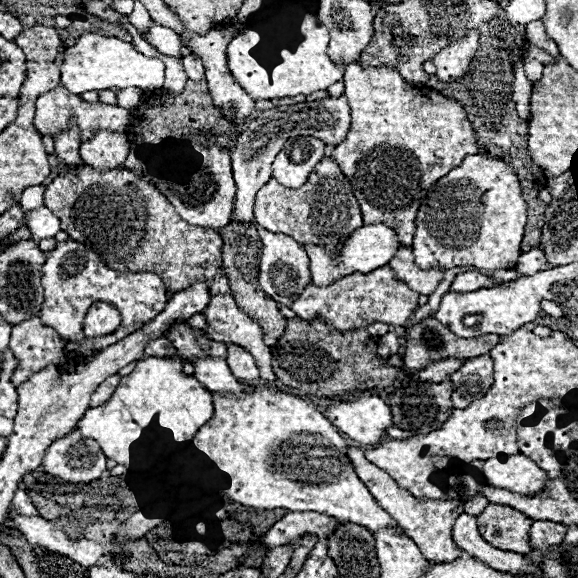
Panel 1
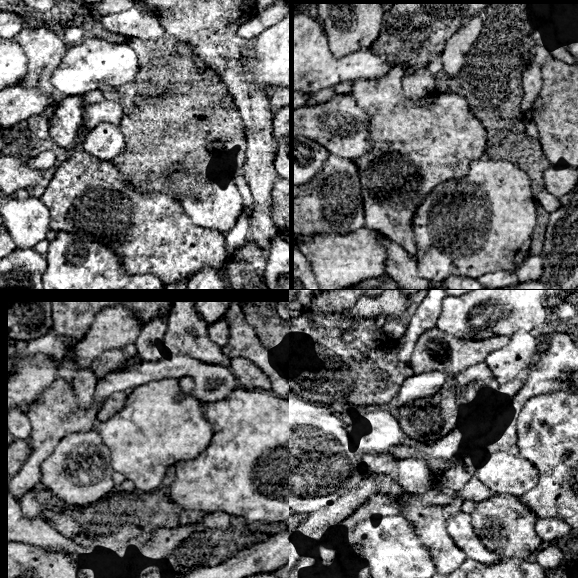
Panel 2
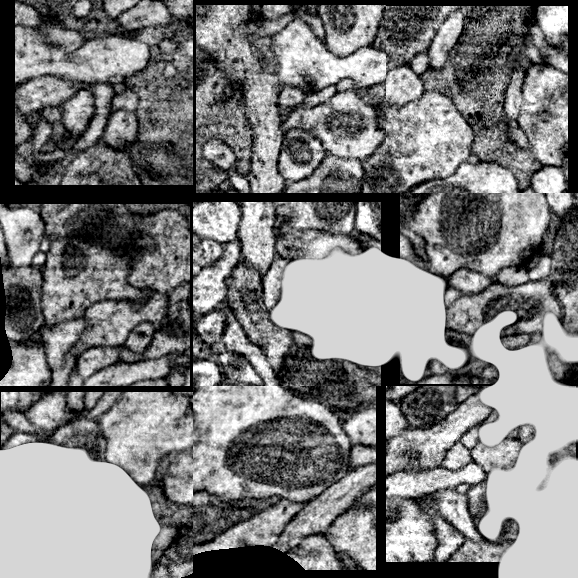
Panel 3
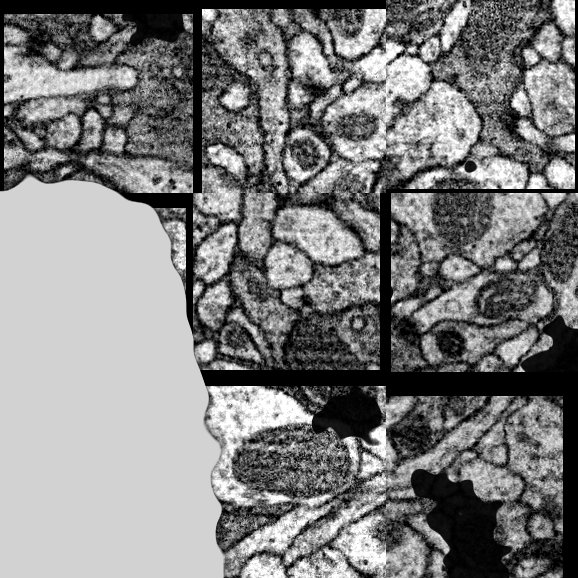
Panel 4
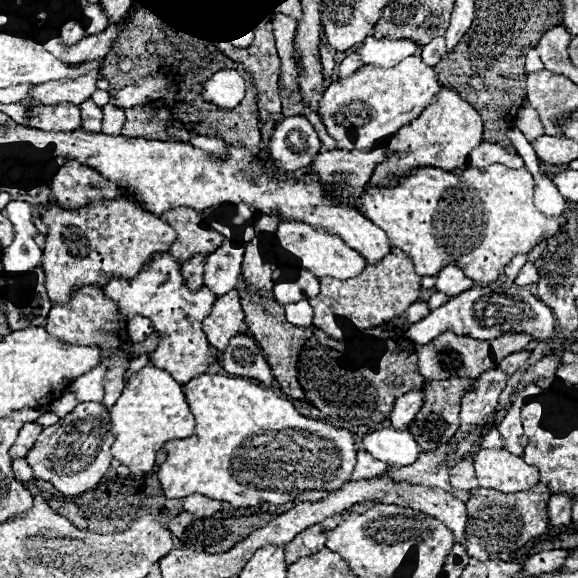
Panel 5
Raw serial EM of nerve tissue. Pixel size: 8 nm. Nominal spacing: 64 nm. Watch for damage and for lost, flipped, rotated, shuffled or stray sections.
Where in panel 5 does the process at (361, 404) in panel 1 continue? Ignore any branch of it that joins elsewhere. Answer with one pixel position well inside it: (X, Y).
(397, 447)

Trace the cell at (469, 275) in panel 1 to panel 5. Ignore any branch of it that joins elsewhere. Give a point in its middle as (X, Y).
(451, 281)

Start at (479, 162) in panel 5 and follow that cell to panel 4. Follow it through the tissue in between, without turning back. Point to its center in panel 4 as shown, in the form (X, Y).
(483, 149)

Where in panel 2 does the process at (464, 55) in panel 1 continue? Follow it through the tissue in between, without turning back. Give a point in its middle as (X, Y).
(454, 58)

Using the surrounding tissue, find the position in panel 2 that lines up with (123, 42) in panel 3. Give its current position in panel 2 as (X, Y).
(108, 50)

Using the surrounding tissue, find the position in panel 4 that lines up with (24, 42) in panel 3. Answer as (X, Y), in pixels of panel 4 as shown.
(12, 63)

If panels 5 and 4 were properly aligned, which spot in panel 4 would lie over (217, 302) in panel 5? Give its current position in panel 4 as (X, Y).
(211, 286)

